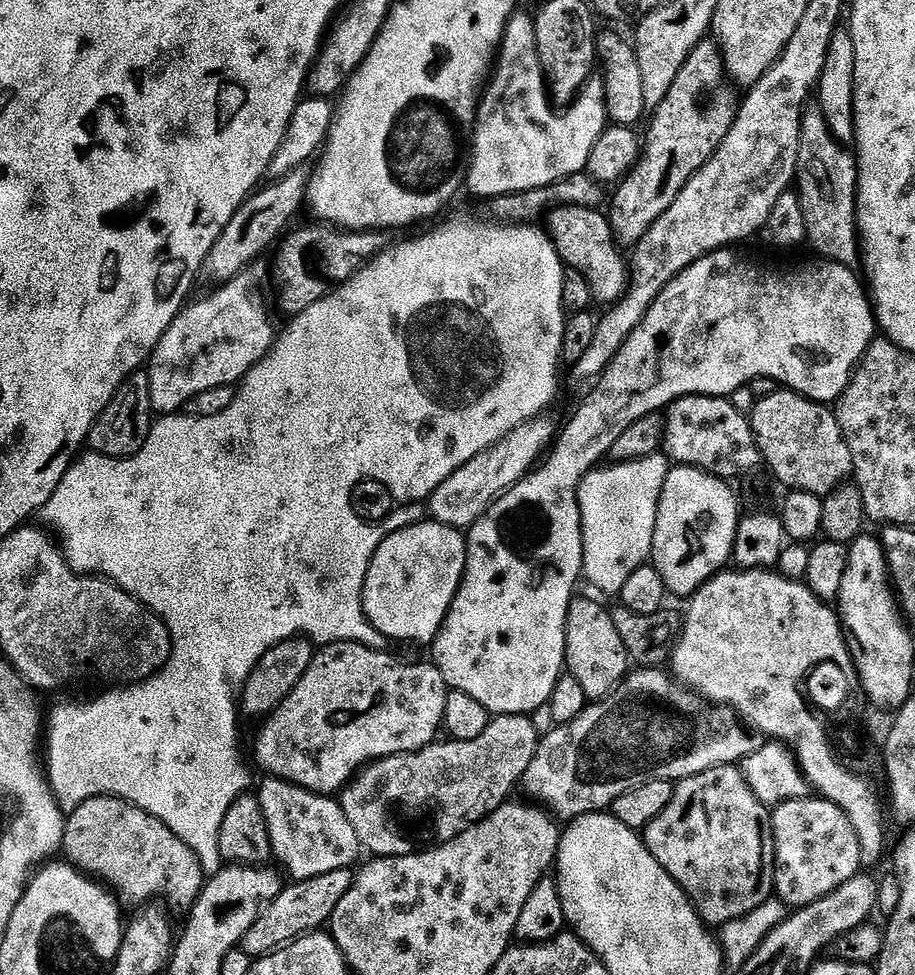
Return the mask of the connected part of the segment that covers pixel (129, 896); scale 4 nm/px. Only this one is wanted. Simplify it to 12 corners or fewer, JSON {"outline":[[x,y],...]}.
{"outline":[[117,796],[75,805],[63,859],[125,905],[188,906],[202,869]]}

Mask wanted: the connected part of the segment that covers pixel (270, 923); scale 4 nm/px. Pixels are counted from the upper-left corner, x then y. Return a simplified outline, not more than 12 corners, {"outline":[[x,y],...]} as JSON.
{"outline":[[352,868],[281,887],[242,938],[259,958],[323,929]]}

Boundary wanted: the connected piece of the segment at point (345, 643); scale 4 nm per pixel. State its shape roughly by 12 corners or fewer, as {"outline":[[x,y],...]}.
{"outline":[[323,645],[263,721],[269,777],[336,794],[437,739],[449,687]]}

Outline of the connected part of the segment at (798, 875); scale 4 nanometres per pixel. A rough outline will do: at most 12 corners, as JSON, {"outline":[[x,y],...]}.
{"outline":[[819,794],[771,813],[774,892],[813,904],[861,871],[848,815]]}

